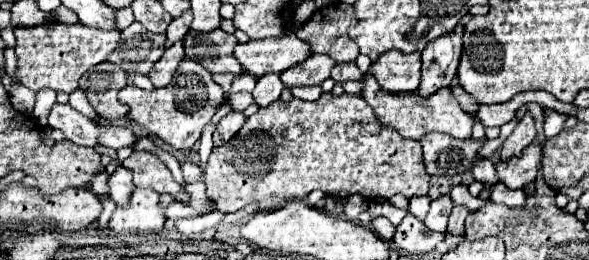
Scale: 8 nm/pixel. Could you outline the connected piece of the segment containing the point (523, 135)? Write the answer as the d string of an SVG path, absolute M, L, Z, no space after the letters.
M527 111L525 117L517 123L517 127L513 129L513 133L505 139L503 147L501 147L501 161L509 161L515 155L521 155L521 151L533 141L533 137L537 135L537 127L535 127L535 119L531 117L531 113Z

